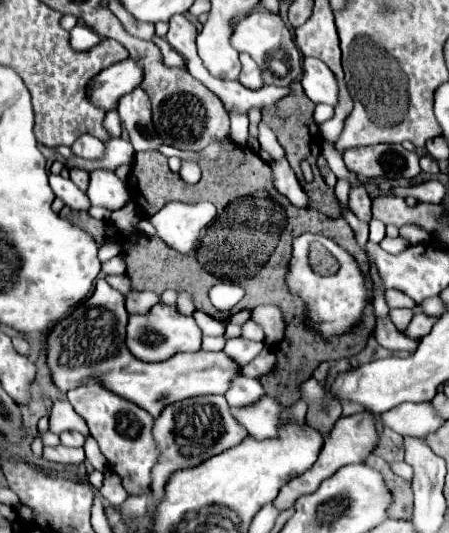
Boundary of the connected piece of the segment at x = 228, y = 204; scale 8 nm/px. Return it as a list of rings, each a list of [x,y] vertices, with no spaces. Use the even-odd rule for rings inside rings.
[[[298,81],[292,83],[292,95],[280,99],[280,103],[272,105],[270,109],[262,111],[262,119],[270,125],[270,129],[276,133],[278,143],[286,151],[286,159],[296,171],[296,177],[306,191],[310,199],[310,209],[298,209],[294,207],[292,211],[282,211],[280,205],[280,193],[274,189],[270,181],[270,169],[262,165],[262,159],[254,153],[248,151],[248,147],[238,145],[232,153],[230,163],[210,167],[202,165],[202,179],[196,185],[188,185],[180,179],[178,173],[172,173],[168,167],[168,159],[160,155],[158,151],[140,151],[134,157],[134,167],[128,175],[128,191],[132,195],[132,201],[140,207],[144,215],[156,213],[164,203],[168,201],[184,201],[184,203],[196,203],[196,201],[212,201],[218,209],[218,217],[214,223],[206,229],[204,233],[204,243],[198,245],[194,251],[194,263],[188,263],[188,259],[176,259],[184,255],[176,255],[170,247],[166,247],[158,239],[148,239],[148,237],[118,237],[118,233],[112,233],[112,225],[108,221],[94,219],[88,211],[74,211],[70,207],[64,207],[60,211],[62,217],[72,219],[76,225],[80,225],[84,231],[88,231],[98,245],[106,243],[118,243],[120,245],[120,257],[126,263],[126,275],[132,281],[132,291],[154,291],[162,295],[166,289],[172,289],[176,293],[188,293],[196,305],[196,309],[218,317],[226,319],[228,315],[242,311],[242,309],[254,309],[258,305],[278,305],[284,315],[286,323],[286,333],[284,339],[274,347],[276,355],[276,367],[272,373],[266,373],[260,377],[264,381],[268,375],[272,375],[276,381],[286,381],[296,379],[298,383],[310,379],[310,373],[328,359],[342,359],[342,357],[352,357],[360,349],[364,349],[368,335],[374,331],[374,309],[373,305],[368,305],[364,309],[362,321],[348,335],[340,335],[336,339],[330,339],[328,343],[320,337],[310,333],[302,319],[304,319],[304,303],[300,299],[292,299],[288,295],[288,289],[284,287],[284,275],[286,275],[286,255],[292,251],[292,239],[300,233],[316,233],[316,227],[320,227],[322,235],[328,235],[336,239],[340,247],[350,251],[354,259],[360,263],[360,268],[366,277],[368,289],[371,289],[372,282],[369,278],[369,262],[364,249],[356,243],[354,233],[350,225],[342,219],[342,207],[340,201],[334,193],[332,187],[328,187],[316,167],[316,157],[320,155],[320,145],[322,137],[318,131],[318,125],[312,119],[314,113],[314,103],[304,95],[302,85]],[[306,159],[312,165],[314,171],[314,181],[306,183],[300,173],[300,161]],[[216,283],[236,283],[246,291],[244,301],[240,301],[236,307],[230,311],[218,311],[210,301],[208,301],[208,291]]]

